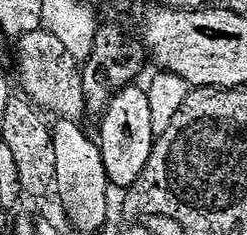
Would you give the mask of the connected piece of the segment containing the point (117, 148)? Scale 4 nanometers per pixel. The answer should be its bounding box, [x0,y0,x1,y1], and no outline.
[100,88,156,190]

